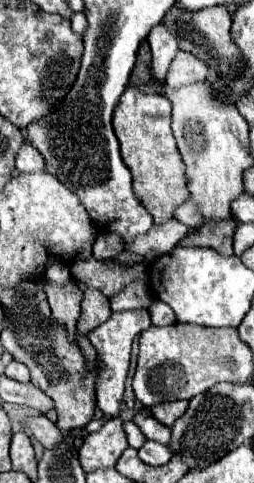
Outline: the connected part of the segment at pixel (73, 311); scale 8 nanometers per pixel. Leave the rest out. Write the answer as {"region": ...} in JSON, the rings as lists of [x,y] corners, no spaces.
{"region":[[[45,282],[45,294],[51,306],[51,316],[65,326],[67,336],[77,342],[77,320],[81,316],[81,288],[59,288]]]}

